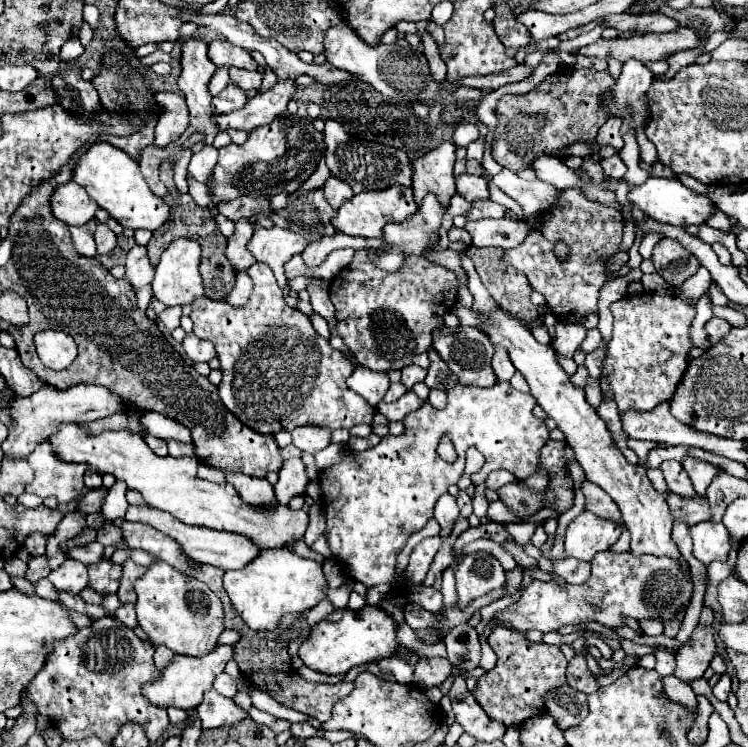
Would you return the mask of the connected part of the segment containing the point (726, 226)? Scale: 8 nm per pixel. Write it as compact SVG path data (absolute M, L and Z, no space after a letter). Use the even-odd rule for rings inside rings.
M717 210L715 216L711 216L711 220L707 220L707 224L717 228L717 230L721 230L721 232L731 232L731 222L721 210Z

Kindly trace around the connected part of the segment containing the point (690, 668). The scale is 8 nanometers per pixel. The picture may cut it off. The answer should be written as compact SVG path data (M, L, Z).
M695 626L691 638L677 652L677 672L679 680L691 682L701 678L709 668L709 662L717 654L715 648L715 628L713 626Z

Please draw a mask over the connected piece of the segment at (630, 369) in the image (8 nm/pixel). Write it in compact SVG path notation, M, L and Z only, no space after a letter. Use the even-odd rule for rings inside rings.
M645 292L643 296L625 296L611 304L613 336L607 346L601 374L601 390L611 390L619 412L627 408L651 410L663 400L669 400L681 382L687 368L687 352L693 348L689 342L689 328L695 308L683 298L669 298Z

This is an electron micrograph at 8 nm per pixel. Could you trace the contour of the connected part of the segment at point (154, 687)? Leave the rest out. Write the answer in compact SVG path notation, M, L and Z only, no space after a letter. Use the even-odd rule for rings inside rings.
M218 645L215 652L203 656L203 658L175 656L175 660L161 672L161 680L143 688L143 696L151 704L157 704L157 706L163 706L163 708L177 706L177 708L183 708L183 710L193 710L201 704L203 694L207 690L211 690L215 676L225 670L225 664L229 660L233 660L233 646L230 645Z

